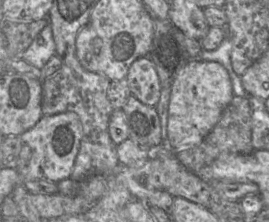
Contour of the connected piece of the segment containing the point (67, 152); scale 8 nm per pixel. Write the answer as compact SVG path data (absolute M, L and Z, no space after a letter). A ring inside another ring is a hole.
M65 112L43 115L19 138L22 147L16 170L23 180L46 180L57 184L71 177L82 138L82 126L77 114Z

